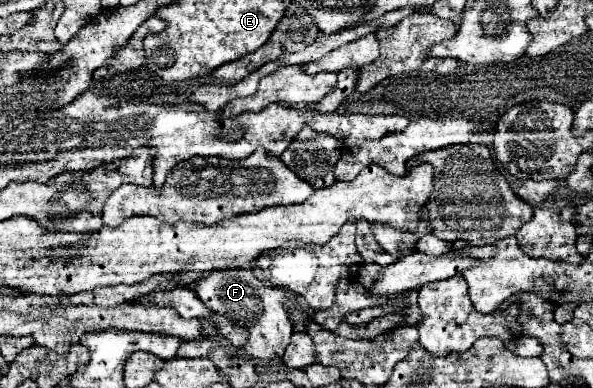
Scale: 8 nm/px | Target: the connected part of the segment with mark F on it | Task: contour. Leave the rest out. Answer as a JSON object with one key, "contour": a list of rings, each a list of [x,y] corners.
{"contour":[[[214,270],[194,286],[196,296],[214,312],[226,316],[236,326],[250,330],[250,338],[244,346],[244,352],[250,358],[266,360],[266,362],[280,362],[284,356],[286,346],[290,344],[292,324],[284,310],[286,292],[282,288],[264,286],[252,270]]]}

